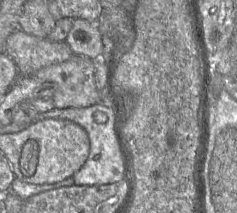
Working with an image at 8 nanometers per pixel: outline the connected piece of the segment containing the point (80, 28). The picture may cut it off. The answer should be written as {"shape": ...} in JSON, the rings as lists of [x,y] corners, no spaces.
{"shape":[[[74,19],[65,43],[75,55],[91,60],[99,59],[103,52],[103,34],[97,21]]]}

